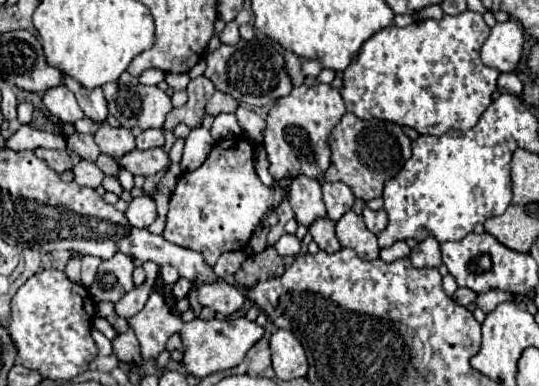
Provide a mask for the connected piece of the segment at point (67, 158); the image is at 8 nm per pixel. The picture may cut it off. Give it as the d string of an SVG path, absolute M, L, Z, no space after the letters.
M35 149L33 151L39 159L43 159L53 171L63 173L67 169L73 169L73 165L79 161L79 157L71 151L51 151L51 149Z

